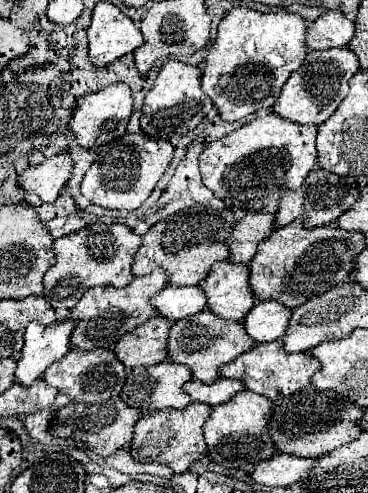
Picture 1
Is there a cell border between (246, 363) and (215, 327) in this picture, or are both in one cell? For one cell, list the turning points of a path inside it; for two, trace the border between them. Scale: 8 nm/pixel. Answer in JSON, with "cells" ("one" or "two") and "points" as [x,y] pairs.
{"cells":"two","points":[[221,378],[219,372],[224,365],[236,359],[238,355],[251,351],[257,344]]}

